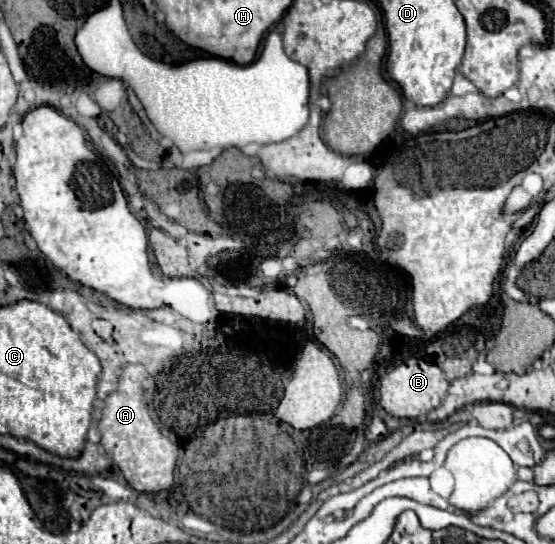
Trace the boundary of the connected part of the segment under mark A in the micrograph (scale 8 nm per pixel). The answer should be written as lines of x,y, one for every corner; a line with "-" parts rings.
128,364
122,370
118,388
104,400
102,418
98,420
98,430
100,430
100,446
118,464
126,482
138,492
152,494
168,490
172,486
178,454
176,446
166,436
160,434
158,426
152,422
148,414
148,406
144,402
144,394
140,388
144,378
146,372
140,364

